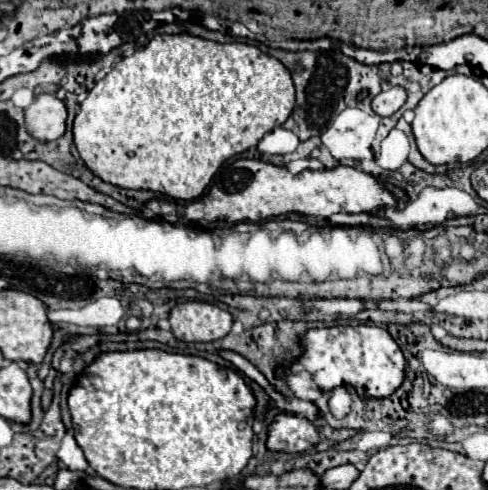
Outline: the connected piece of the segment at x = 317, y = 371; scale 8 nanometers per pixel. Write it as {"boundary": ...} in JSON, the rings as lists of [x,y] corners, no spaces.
{"boundary":[[[335,325],[311,329],[305,333],[303,345],[305,353],[299,357],[299,363],[295,363],[295,367],[289,367],[287,373],[309,371],[323,391],[351,383],[351,387],[355,387],[363,397],[387,397],[403,383],[405,357],[395,339],[383,327]]]}

